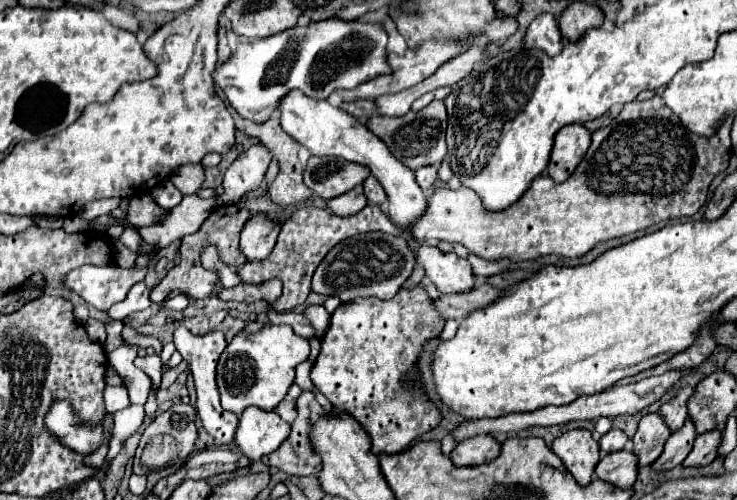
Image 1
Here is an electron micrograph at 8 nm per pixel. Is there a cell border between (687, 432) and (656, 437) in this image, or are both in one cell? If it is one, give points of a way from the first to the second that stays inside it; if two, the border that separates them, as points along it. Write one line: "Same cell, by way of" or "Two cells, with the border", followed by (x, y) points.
Two cells, with the border (652, 466), (653, 462), (663, 453), (665, 444), (672, 431)

